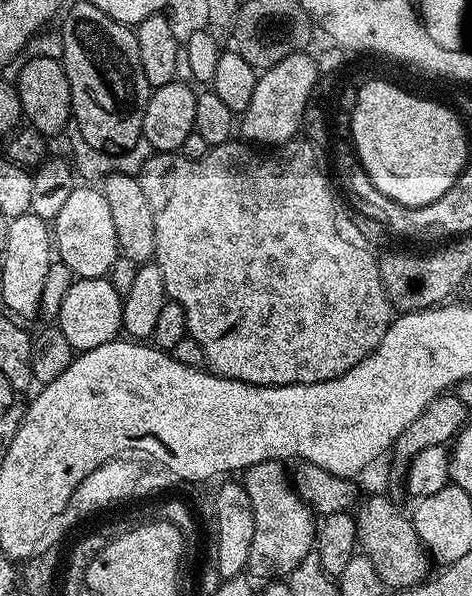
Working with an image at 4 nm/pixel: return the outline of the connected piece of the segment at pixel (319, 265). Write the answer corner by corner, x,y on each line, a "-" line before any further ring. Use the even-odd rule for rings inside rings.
231,139
223,145
207,148
202,157
187,157
178,151
155,152
136,174
140,187
144,187
148,207
152,210
152,224
156,227
153,260
160,267
160,275
164,275
166,296
184,307
187,334
200,343
206,356
205,364
209,372
217,377
236,379
249,385
303,385
336,379
366,358
380,339
384,339
384,331
388,331
392,320
392,302
382,286
379,258
376,253
374,257
357,223
338,206
338,197
330,186
330,177
317,152
319,150
309,139
287,141
269,151
259,151
241,140

